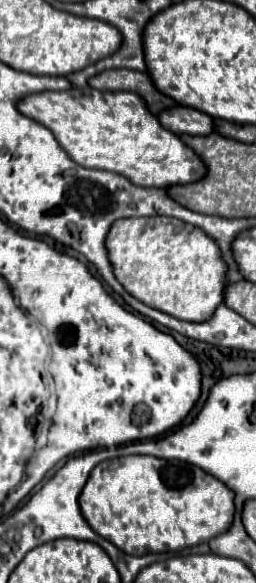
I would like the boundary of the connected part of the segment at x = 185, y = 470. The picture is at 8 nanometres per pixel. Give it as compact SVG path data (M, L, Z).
M121 456L101 462L91 472L79 496L81 512L89 526L99 536L113 542L119 550L131 556L143 556L151 552L179 552L201 542L209 542L231 526L231 518L235 518L233 500L235 496L231 496L231 490L227 490L225 484L219 484L215 476L203 472L199 466L153 456Z

